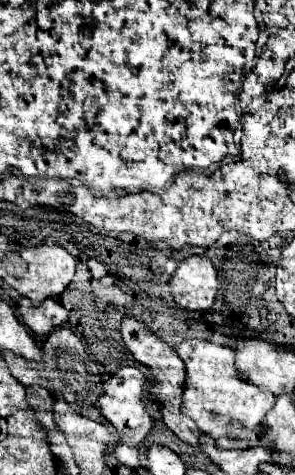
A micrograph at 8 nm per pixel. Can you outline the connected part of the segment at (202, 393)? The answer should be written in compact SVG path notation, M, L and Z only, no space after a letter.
M191 339L179 343L175 351L183 359L187 371L181 411L197 423L201 433L207 433L215 439L215 447L247 449L259 445L259 439L263 435L261 421L275 405L275 395L271 395L269 391L259 391L259 387L239 379L233 365L235 351L231 351L231 347Z

